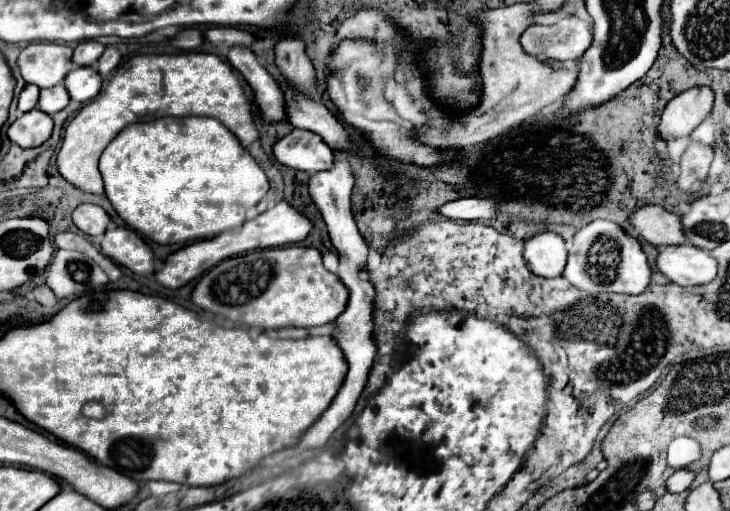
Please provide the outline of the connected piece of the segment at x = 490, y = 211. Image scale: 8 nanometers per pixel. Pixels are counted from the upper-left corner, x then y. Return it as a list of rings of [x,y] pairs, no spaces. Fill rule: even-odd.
[[[461,198],[441,206],[441,214],[451,220],[491,220],[499,210],[493,198]]]

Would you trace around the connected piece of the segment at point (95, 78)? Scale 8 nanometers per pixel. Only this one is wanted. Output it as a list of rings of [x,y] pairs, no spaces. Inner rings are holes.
[[[75,68],[69,78],[65,78],[65,88],[75,102],[89,102],[101,90],[101,76],[95,68]]]

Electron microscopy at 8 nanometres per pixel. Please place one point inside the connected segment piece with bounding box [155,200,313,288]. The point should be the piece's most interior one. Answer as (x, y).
(281, 225)

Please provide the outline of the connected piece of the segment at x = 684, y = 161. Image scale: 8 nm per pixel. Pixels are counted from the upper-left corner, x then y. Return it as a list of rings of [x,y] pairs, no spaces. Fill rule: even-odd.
[[[691,142],[687,152],[681,156],[681,174],[679,174],[679,188],[683,192],[693,192],[697,182],[705,182],[709,166],[713,162],[713,148],[701,142]]]

